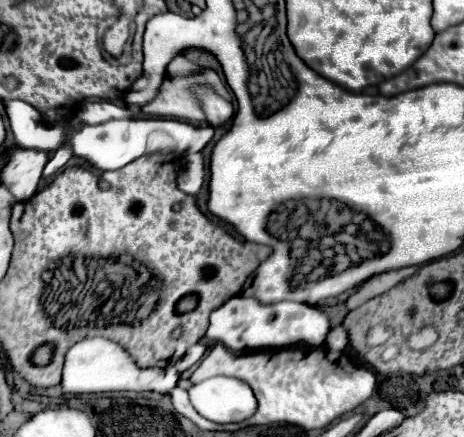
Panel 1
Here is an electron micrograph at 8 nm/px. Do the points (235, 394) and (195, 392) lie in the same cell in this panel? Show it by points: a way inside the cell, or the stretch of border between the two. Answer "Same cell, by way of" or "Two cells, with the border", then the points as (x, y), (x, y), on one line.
Same cell, by way of (215, 399)

